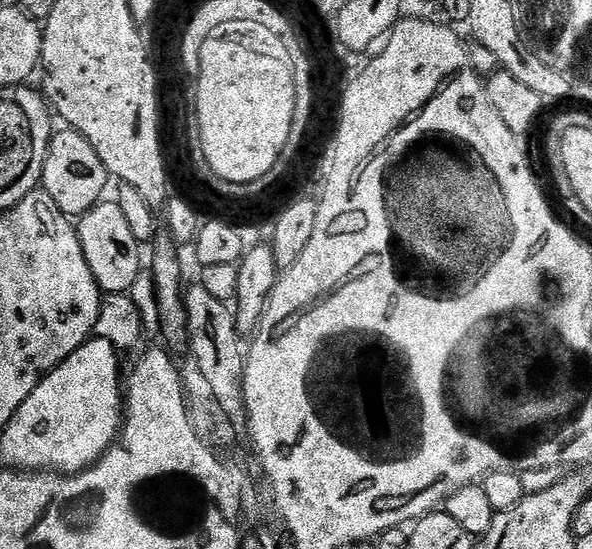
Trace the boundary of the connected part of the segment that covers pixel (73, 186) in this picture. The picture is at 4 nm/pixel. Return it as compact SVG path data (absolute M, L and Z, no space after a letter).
M61 129L52 136L50 149L46 155L41 187L67 217L78 219L88 213L104 198L107 183L111 176L89 143L81 134L72 129Z

